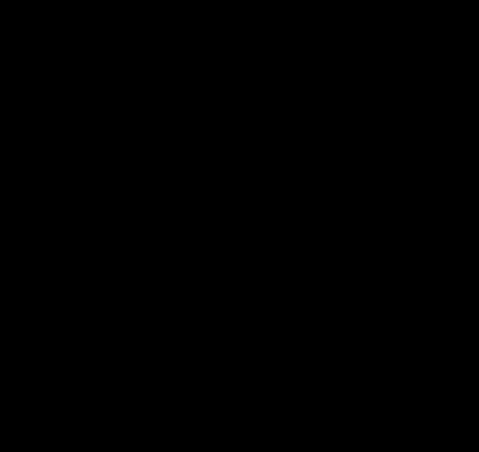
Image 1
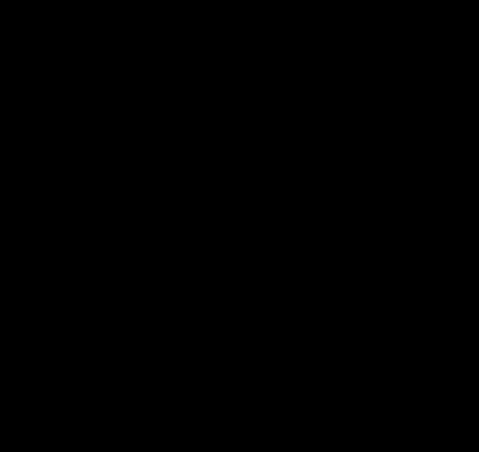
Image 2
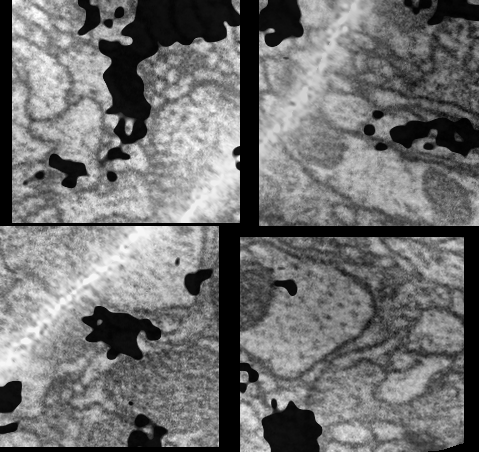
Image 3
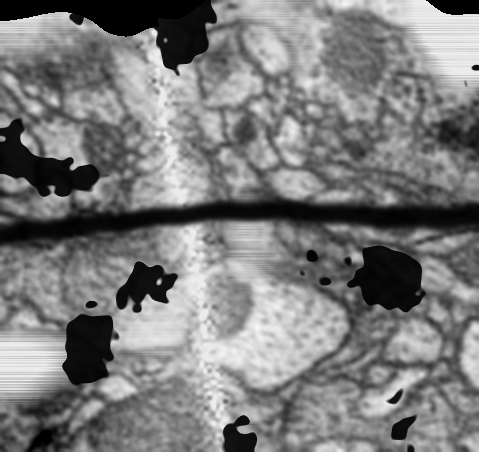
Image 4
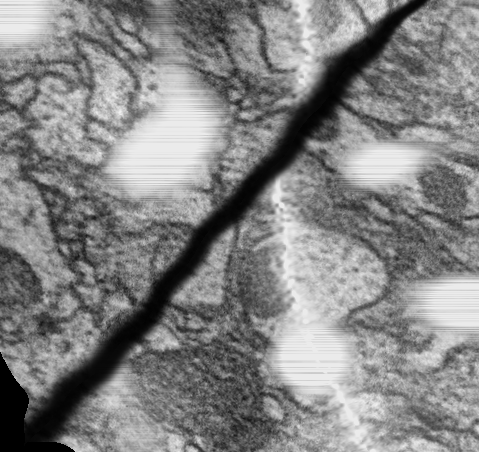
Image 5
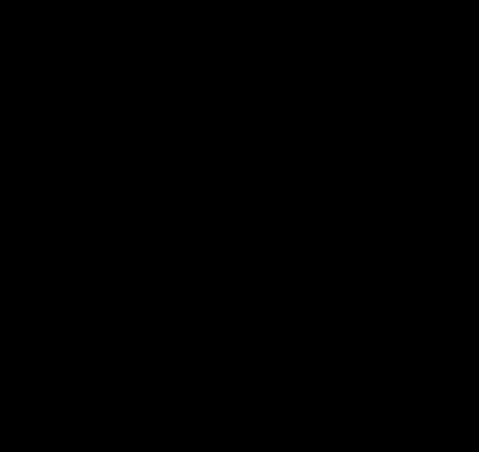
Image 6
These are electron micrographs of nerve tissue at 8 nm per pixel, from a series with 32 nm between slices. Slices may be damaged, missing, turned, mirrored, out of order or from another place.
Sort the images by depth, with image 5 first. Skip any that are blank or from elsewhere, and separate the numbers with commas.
5, 4, 3

